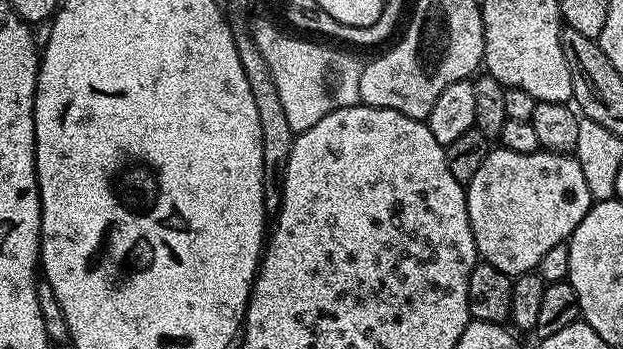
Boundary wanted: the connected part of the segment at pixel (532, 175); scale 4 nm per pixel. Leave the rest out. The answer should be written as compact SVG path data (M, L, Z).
M544 149L535 153L490 150L479 173L471 177L465 200L478 256L510 277L540 268L544 255L568 240L595 202L577 158Z

